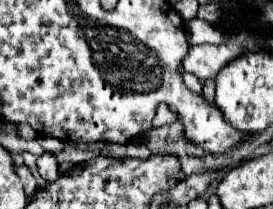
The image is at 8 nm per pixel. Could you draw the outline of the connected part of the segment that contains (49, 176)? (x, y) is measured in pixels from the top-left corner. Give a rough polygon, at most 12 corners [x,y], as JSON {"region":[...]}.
{"region":[[45,152],[37,158],[37,170],[43,180],[59,176],[57,156]]}

